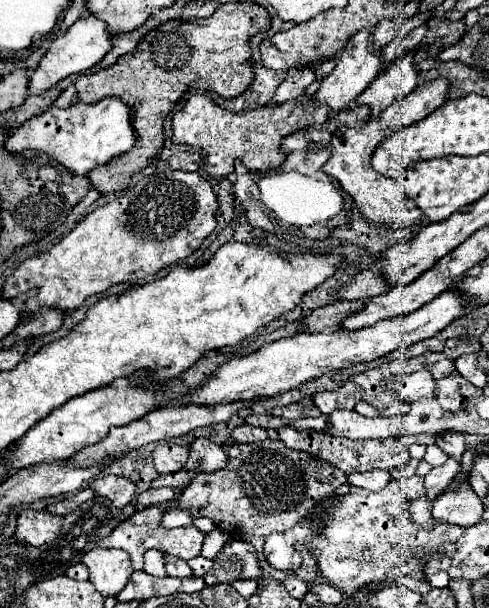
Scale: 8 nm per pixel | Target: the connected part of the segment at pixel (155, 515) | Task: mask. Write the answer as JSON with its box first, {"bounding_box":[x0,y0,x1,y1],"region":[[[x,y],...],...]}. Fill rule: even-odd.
{"bounding_box":[96,507,202,569],"region":[[[146,507],[142,511],[136,511],[136,515],[124,519],[124,523],[120,523],[112,535],[108,535],[106,539],[100,539],[100,543],[96,543],[96,547],[108,547],[108,549],[124,549],[128,551],[130,555],[130,561],[132,561],[132,567],[134,569],[142,569],[144,563],[142,563],[142,555],[146,549],[160,549],[160,551],[166,551],[166,553],[172,553],[180,559],[192,559],[192,557],[198,557],[200,551],[202,551],[202,533],[198,529],[194,529],[192,525],[190,527],[180,527],[180,529],[164,529],[160,527],[160,519],[162,519],[162,509],[160,507]]]}

